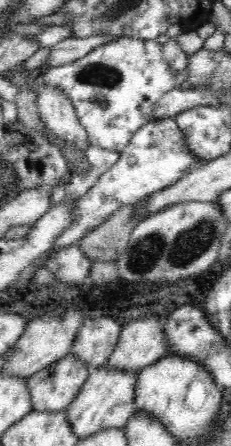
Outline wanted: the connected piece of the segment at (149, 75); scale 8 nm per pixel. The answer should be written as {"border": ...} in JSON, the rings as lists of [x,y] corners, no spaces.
{"border":[[[125,37],[95,48],[89,55],[71,64],[44,69],[41,79],[45,85],[61,89],[75,107],[77,117],[88,134],[91,145],[105,150],[121,152],[131,137],[149,120],[153,120],[153,104],[175,87],[176,76],[163,61],[163,46],[157,40],[143,40]]]}

